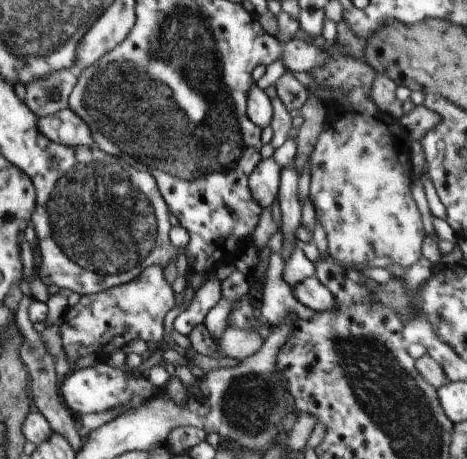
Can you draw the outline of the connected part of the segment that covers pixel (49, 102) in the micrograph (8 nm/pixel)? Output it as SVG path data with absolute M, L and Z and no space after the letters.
M69 69L56 71L44 79L32 79L25 85L25 102L36 117L48 117L69 107L69 97L77 82L77 74Z

